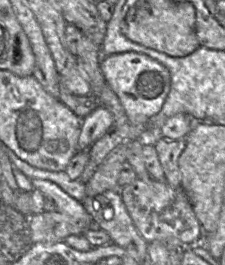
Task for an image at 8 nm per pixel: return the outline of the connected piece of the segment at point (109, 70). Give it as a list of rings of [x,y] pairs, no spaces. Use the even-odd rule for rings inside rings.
[[[131,51],[102,56],[99,67],[106,84],[117,95],[131,124],[147,124],[148,119],[161,109],[170,89],[170,74],[164,65],[146,54]]]

